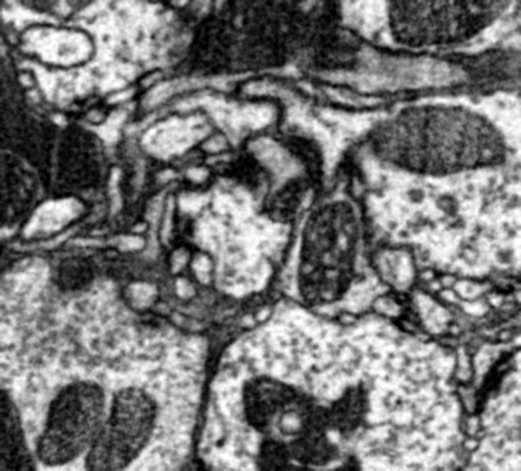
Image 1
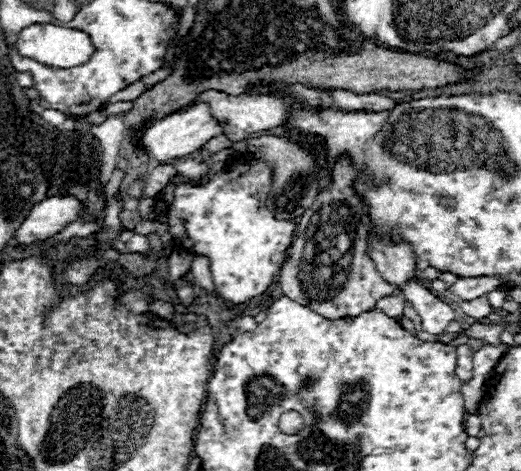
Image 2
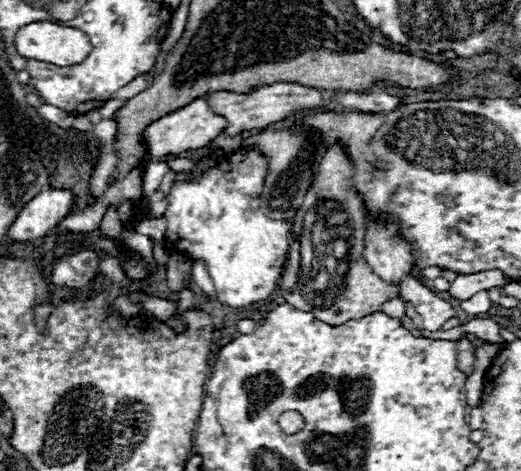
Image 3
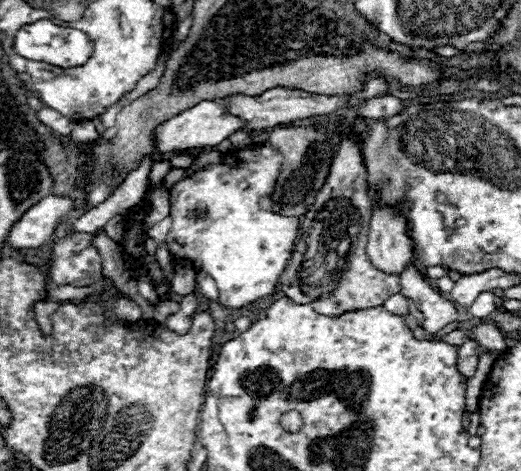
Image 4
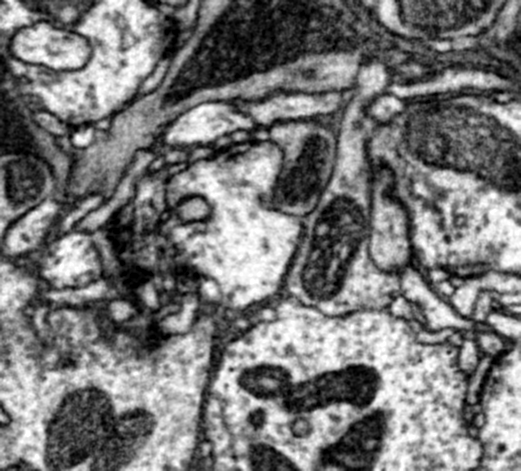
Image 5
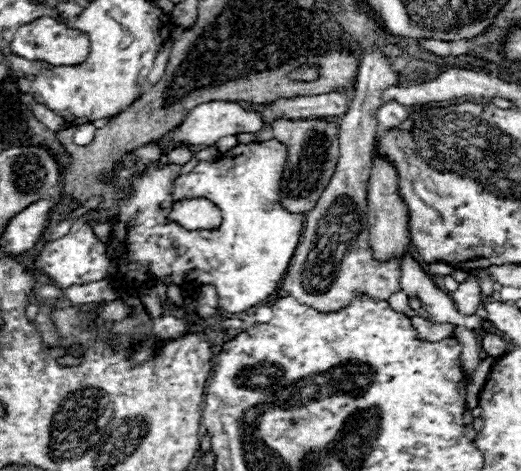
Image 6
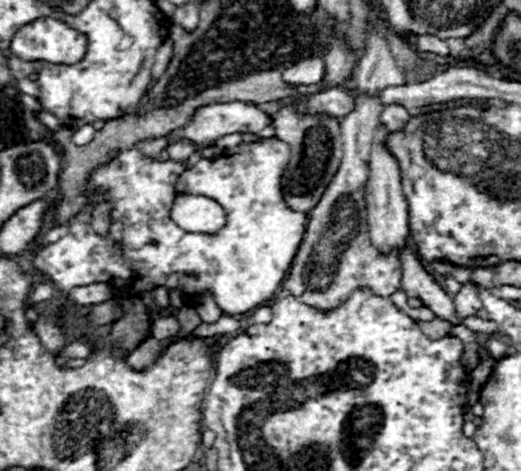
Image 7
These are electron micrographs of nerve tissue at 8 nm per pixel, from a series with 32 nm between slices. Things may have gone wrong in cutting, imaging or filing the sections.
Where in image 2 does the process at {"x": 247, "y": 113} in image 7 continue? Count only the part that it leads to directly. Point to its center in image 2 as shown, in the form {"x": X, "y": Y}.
{"x": 172, "y": 138}

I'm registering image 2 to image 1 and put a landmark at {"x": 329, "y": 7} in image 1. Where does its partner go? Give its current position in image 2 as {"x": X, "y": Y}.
{"x": 329, "y": 7}

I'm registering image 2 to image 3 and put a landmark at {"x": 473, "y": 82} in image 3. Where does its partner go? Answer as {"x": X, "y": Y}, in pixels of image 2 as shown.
{"x": 471, "y": 80}

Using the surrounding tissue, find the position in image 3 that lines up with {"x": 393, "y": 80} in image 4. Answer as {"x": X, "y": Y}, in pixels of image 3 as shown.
{"x": 394, "y": 79}

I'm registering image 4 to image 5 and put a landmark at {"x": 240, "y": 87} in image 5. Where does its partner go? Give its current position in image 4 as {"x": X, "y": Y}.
{"x": 240, "y": 86}

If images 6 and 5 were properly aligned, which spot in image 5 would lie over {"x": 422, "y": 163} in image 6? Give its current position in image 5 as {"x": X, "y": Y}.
{"x": 421, "y": 159}

